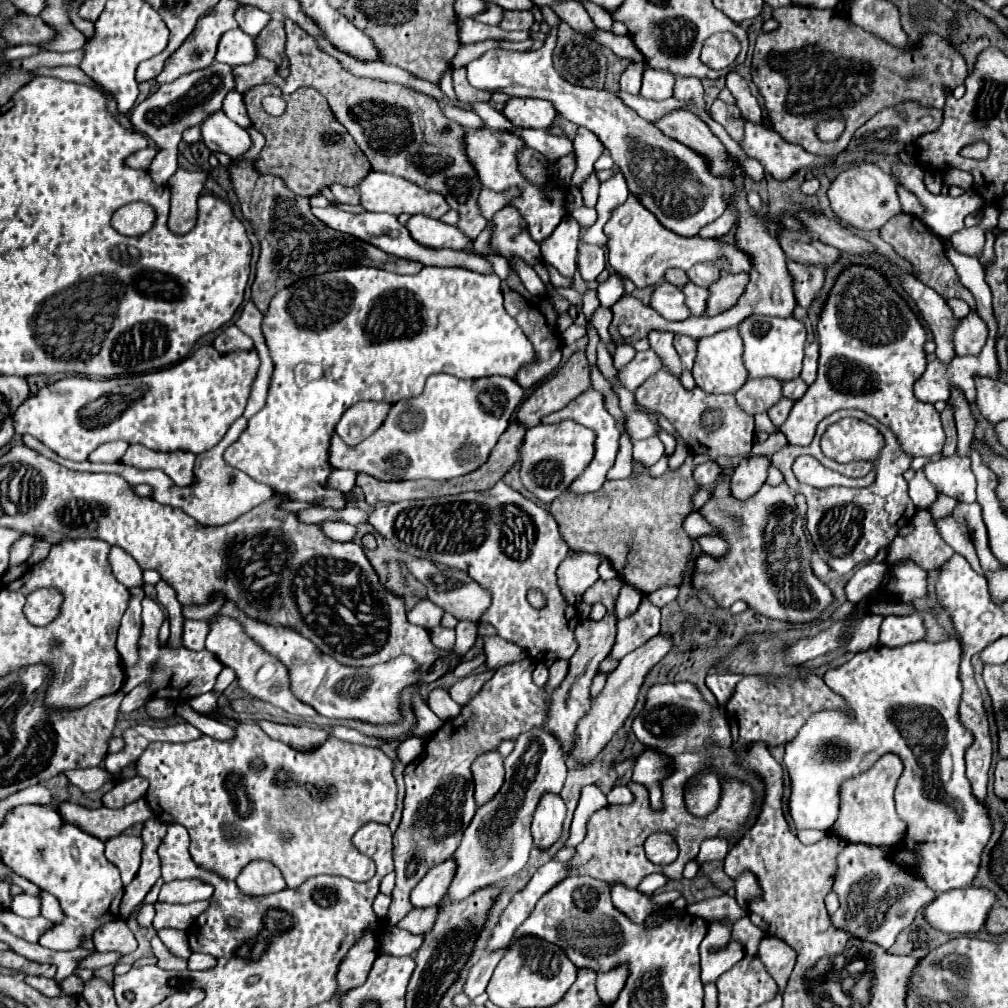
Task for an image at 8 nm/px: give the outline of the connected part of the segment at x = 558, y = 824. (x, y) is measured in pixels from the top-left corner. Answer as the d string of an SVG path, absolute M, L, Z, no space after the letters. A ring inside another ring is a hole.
M542 795L532 817L532 837L538 847L546 849L560 837L564 815L566 805L560 795Z

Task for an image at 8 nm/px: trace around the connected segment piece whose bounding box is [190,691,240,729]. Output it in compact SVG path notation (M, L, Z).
M212 691L190 699L190 705L192 705L194 711L204 713L204 715L208 715L208 717L212 717L212 719L216 719L216 721L220 721L220 723L224 723L224 725L228 725L228 727L232 727L232 729L236 729L236 727L240 725L240 721L236 721L236 719L226 717L224 713L220 713L218 703L216 703L216 695L212 695Z

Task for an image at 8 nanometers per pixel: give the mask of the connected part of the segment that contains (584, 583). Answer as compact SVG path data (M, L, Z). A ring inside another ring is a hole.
M582 553L576 557L566 557L564 563L558 567L558 587L568 601L568 605L576 607L582 601L584 591L598 581L598 565L600 555Z

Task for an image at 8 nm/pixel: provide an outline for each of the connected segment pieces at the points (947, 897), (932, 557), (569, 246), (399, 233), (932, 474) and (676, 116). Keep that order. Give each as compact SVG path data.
M952 889L922 909L924 919L944 933L978 933L996 897L988 889Z
M918 510L911 521L912 533L906 537L896 537L892 545L888 547L888 565L894 565L900 559L912 559L922 569L932 571L940 567L942 563L946 563L948 555L952 555L954 551L948 551L948 545L940 537L934 522L935 520L927 510Z
M566 217L556 227L556 231L540 245L542 261L554 265L564 277L574 277L578 235L580 235L580 225L576 223L576 219Z
M312 209L312 213L322 221L326 223L328 227L336 229L336 231L342 231L342 233L348 233L348 235L354 235L362 241L368 241L372 245L376 245L378 249L386 251L386 253L392 253L396 257L404 257L404 259L414 259L414 261L420 261L422 265L440 265L440 267L466 267L466 269L472 269L472 271L478 271L478 273L492 273L492 267L486 259L478 257L478 255L470 255L470 253L464 253L464 251L454 251L454 249L428 249L428 247L422 247L418 245L416 241L412 241L408 229L404 225L398 223L398 219L394 215L388 215L388 213L360 213L360 215L352 215L352 213L344 213L340 209Z
M958 453L942 457L938 461L928 461L922 467L926 479L936 487L938 493L954 497L956 501L972 503L976 501L976 477L970 471L970 457Z
M670 111L668 117L660 119L660 123L654 123L664 135L684 143L690 149L700 151L702 155L708 153L710 169L718 173L728 173L730 163L726 159L726 149L718 141L718 137L708 129L704 121L700 121L690 111Z

